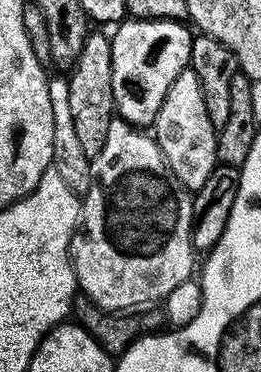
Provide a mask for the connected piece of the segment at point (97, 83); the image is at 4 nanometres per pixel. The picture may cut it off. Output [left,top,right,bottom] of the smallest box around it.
[69,33,116,161]

